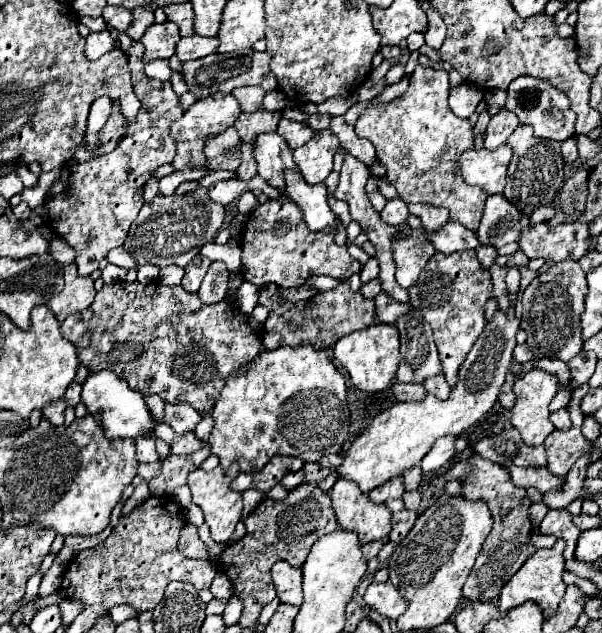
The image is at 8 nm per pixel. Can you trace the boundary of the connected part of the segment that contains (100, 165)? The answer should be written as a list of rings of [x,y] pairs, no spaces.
[[[138,42],[128,52],[134,94],[142,102],[142,108],[138,116],[128,122],[128,132],[124,134],[124,140],[120,140],[120,148],[112,150],[108,156],[90,160],[88,164],[72,164],[70,160],[62,166],[60,178],[46,194],[46,208],[50,212],[48,224],[76,250],[76,266],[80,276],[90,276],[98,270],[100,260],[106,258],[112,248],[124,244],[128,228],[144,204],[144,182],[158,166],[170,162],[176,152],[176,146],[168,136],[168,128],[184,114],[178,106],[178,94],[172,90],[170,82],[152,80],[144,74],[142,54],[144,46]]]

